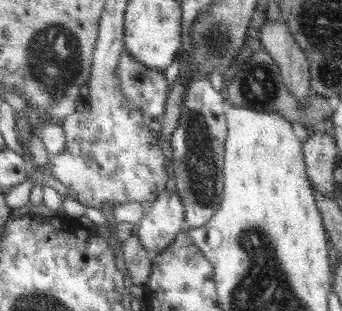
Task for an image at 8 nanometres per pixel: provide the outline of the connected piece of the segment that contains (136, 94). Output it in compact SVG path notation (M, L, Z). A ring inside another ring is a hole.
M126 46L119 58L120 88L124 96L143 111L148 121L164 112L166 94L169 93L164 71L148 68L134 55L127 52Z

